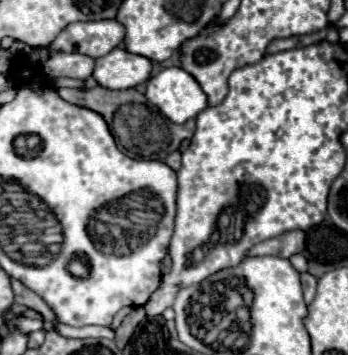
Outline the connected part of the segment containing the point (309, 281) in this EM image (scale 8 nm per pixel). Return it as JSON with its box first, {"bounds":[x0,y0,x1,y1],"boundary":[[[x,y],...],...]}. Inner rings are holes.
{"bounds":[300,273,318,305],"boundary":[[[302,273],[300,275],[300,279],[302,279],[302,289],[304,289],[304,301],[310,305],[312,303],[312,299],[314,299],[314,295],[316,295],[316,285],[318,285],[318,279],[312,275],[312,273]]]}

